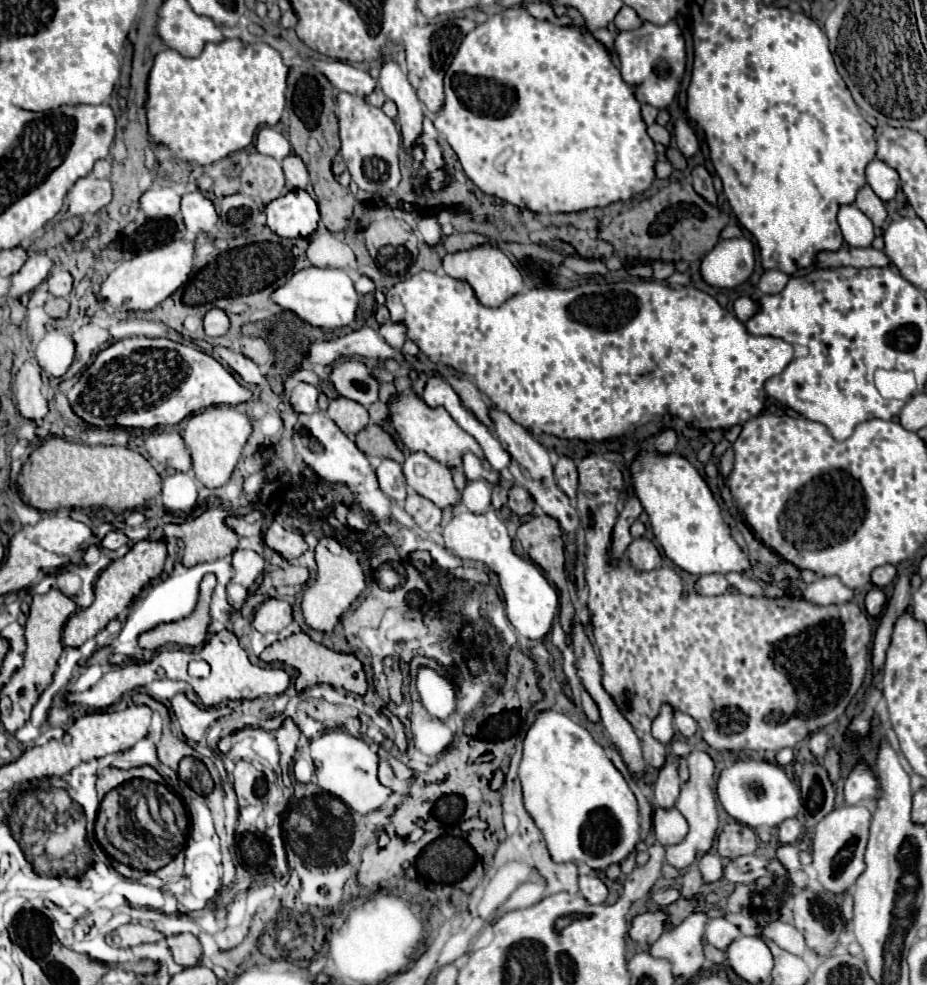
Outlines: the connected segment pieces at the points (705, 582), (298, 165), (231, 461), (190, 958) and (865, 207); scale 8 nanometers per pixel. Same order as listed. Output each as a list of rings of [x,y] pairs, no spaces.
[[[712,573],[712,575],[702,575],[696,581],[696,593],[700,595],[722,595],[728,591],[728,581],[724,575],[720,573]]]
[[[290,155],[282,161],[282,169],[284,169],[284,175],[286,175],[286,181],[292,189],[306,189],[308,187],[308,169],[306,165],[302,163],[300,157],[296,155]]]
[[[218,405],[188,417],[184,427],[184,441],[192,453],[196,479],[206,487],[222,487],[224,483],[228,483],[236,463],[240,461],[242,449],[248,443],[250,433],[252,433],[250,419],[236,407]]]
[[[180,933],[170,937],[170,947],[174,961],[182,967],[194,967],[202,957],[200,941],[192,933]]]
[[[868,185],[858,193],[854,205],[872,221],[872,225],[874,225],[876,231],[880,231],[880,229],[884,227],[886,217],[888,217],[886,207],[884,207],[884,203],[880,201],[880,197],[878,197]]]

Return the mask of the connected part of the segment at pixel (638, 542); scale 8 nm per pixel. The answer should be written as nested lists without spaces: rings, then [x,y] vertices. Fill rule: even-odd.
[[[640,537],[640,539],[634,539],[628,547],[628,559],[634,567],[642,569],[642,571],[652,571],[656,569],[660,563],[662,563],[662,557],[660,557],[660,551],[656,549],[656,545],[646,539],[646,537]]]

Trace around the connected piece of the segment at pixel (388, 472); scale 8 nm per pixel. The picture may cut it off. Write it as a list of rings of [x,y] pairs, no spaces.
[[[384,459],[380,463],[380,467],[376,469],[376,477],[378,477],[378,483],[380,483],[380,489],[396,499],[398,503],[404,503],[406,499],[406,481],[402,477],[402,465],[392,461],[392,459]]]

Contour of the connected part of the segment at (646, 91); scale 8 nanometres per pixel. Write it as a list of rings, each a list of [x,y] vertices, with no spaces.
[[[646,21],[634,31],[620,31],[614,47],[622,63],[620,71],[624,81],[638,85],[636,99],[656,109],[666,109],[676,97],[682,75],[686,71],[686,47],[678,23],[668,21],[666,25],[652,25]]]

